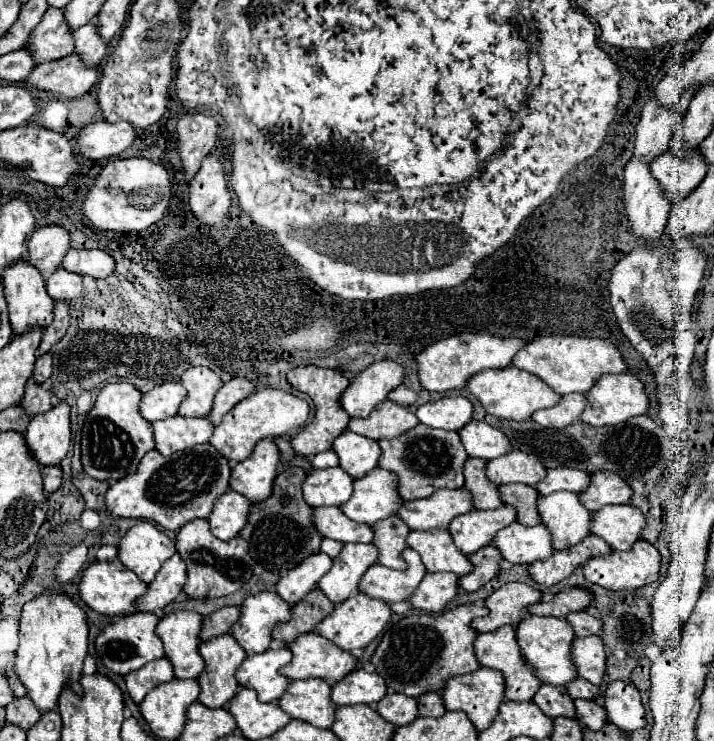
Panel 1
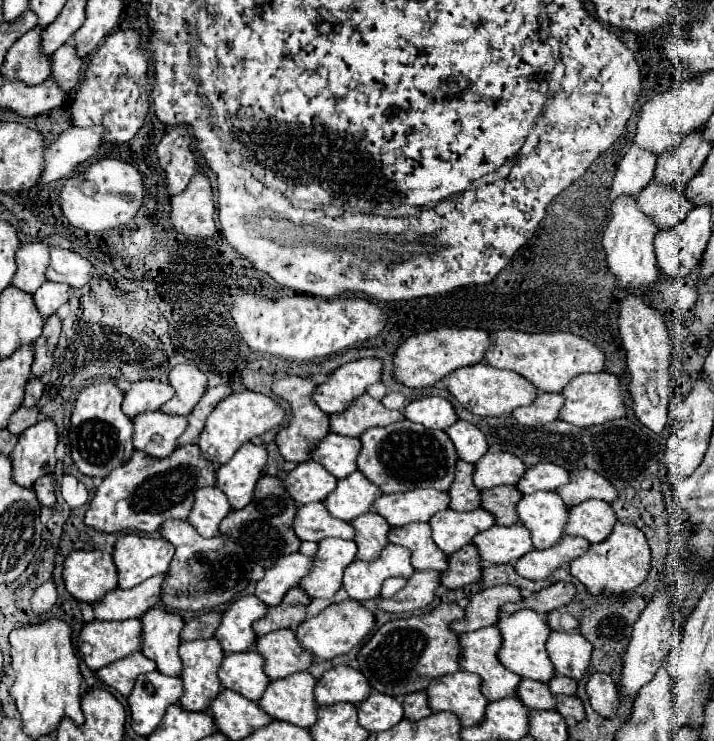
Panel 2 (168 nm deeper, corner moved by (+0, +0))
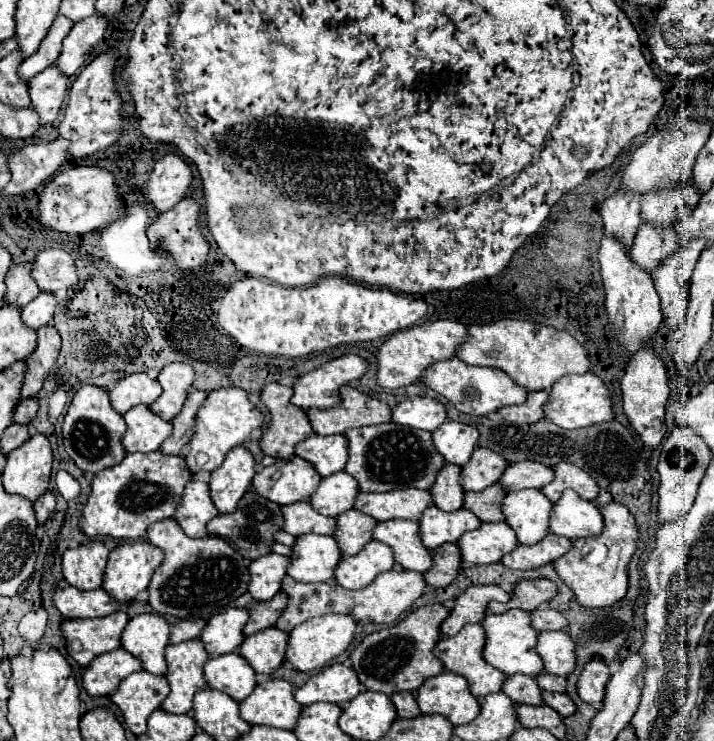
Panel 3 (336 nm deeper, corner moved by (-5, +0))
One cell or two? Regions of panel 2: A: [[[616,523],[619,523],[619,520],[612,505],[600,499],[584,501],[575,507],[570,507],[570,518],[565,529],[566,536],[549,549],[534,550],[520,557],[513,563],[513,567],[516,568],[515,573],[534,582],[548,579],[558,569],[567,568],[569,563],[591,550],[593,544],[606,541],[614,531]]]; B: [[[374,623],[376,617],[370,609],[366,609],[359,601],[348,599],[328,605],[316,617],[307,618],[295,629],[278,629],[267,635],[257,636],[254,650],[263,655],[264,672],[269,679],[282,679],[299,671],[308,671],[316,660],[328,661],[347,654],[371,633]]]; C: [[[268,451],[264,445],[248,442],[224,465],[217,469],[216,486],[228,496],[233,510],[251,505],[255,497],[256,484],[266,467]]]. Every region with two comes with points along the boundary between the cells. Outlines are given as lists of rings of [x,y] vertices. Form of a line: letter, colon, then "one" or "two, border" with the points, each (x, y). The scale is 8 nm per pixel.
A: two, border (566, 535), (583, 536), (592, 544)
B: two, border (294, 629), (297, 640), (312, 654), (315, 660)
C: one

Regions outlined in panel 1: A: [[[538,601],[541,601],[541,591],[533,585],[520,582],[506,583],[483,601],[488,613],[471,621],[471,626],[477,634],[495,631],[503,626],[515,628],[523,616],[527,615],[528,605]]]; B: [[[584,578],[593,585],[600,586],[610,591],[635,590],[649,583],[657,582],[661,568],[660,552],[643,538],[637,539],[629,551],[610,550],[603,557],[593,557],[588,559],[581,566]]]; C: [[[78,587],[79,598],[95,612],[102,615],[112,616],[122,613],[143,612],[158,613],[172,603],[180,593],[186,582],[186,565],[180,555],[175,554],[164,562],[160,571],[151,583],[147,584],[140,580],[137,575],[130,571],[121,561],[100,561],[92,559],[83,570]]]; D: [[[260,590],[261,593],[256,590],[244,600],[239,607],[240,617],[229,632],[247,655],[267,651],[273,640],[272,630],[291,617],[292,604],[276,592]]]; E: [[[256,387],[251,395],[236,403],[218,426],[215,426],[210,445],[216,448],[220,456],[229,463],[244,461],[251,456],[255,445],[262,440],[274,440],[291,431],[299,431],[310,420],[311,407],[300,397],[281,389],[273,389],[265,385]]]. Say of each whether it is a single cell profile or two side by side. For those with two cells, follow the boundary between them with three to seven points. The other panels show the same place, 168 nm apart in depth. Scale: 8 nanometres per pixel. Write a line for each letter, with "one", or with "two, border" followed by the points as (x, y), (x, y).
A: one
B: one
C: two, border (148, 584), (146, 591), (134, 606), (135, 611)
D: one
E: one

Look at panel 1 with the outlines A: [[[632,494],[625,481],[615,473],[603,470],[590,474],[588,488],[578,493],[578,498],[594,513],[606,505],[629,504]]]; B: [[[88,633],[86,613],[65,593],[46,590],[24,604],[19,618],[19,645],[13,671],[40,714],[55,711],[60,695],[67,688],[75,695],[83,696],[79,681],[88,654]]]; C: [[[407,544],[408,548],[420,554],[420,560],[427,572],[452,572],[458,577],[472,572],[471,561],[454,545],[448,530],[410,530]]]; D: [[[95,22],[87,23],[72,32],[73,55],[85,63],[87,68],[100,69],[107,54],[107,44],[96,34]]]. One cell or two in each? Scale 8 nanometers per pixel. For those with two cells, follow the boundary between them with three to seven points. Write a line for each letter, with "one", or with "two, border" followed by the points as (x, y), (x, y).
A: one
B: one
C: one
D: one

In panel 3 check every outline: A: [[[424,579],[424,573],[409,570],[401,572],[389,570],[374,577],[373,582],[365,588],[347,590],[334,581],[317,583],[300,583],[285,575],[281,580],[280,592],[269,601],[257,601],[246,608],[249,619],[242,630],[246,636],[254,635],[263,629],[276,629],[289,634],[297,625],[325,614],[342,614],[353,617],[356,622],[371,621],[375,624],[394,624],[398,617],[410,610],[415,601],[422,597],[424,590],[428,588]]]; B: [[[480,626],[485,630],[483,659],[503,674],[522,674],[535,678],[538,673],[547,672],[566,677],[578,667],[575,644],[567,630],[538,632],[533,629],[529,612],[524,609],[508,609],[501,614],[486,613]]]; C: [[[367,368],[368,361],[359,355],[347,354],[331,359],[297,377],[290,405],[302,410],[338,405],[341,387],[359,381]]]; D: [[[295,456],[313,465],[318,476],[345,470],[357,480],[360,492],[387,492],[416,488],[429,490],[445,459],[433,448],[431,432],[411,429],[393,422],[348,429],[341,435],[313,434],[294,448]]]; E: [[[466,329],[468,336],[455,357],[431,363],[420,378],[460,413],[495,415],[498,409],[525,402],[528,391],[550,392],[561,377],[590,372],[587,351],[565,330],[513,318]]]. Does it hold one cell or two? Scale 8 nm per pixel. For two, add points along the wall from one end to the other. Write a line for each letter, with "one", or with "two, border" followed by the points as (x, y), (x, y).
A: two, border (280, 592), (285, 595), (286, 604), (274, 625)
B: two, border (538, 632), (535, 649), (544, 671)
C: one
D: two, border (344, 434), (345, 448), (347, 450), (344, 469)
E: two, border (455, 357), (457, 356), (466, 364), (499, 368), (517, 384), (528, 390)

